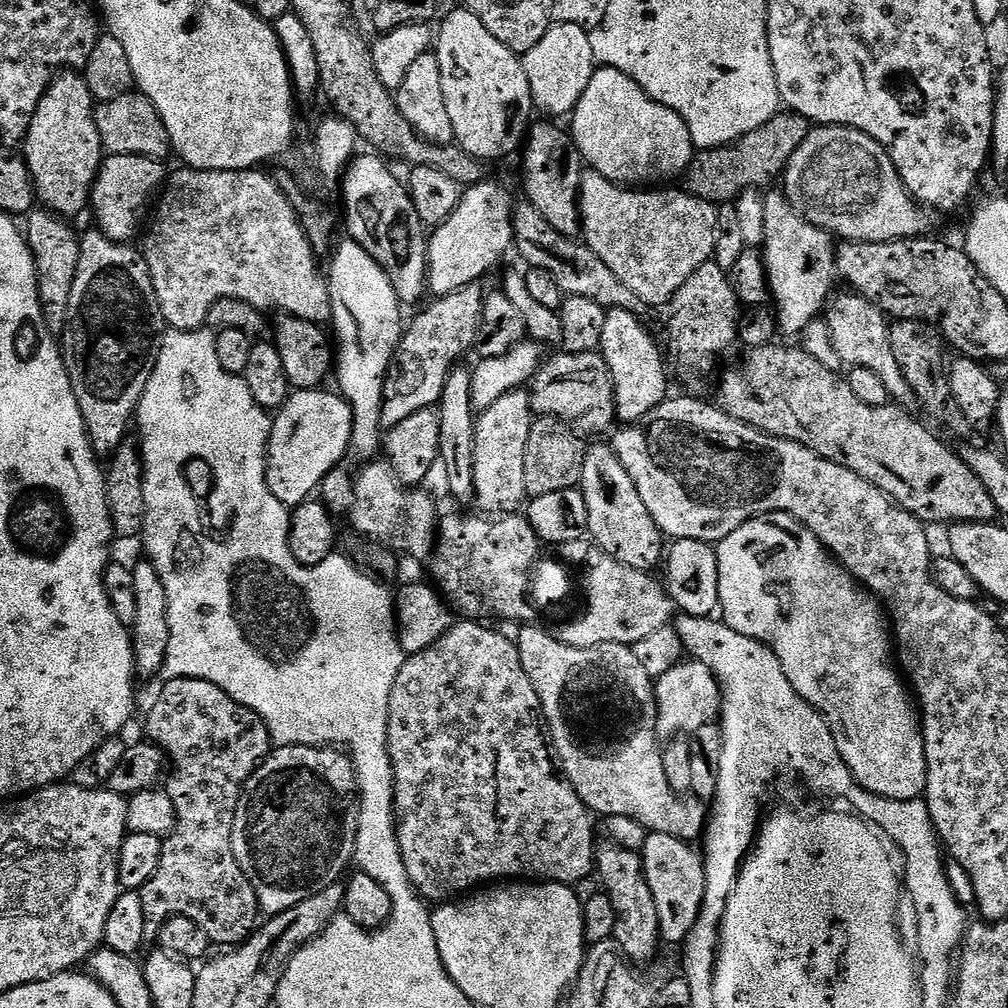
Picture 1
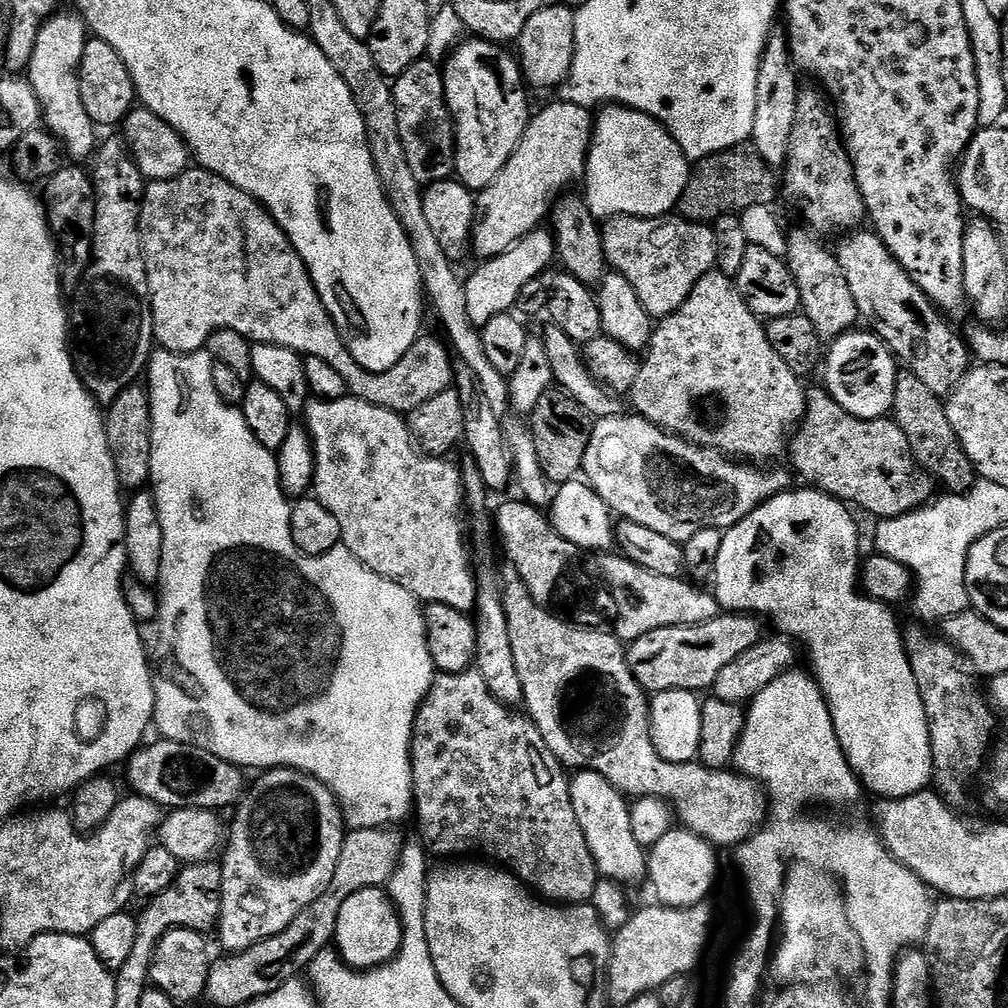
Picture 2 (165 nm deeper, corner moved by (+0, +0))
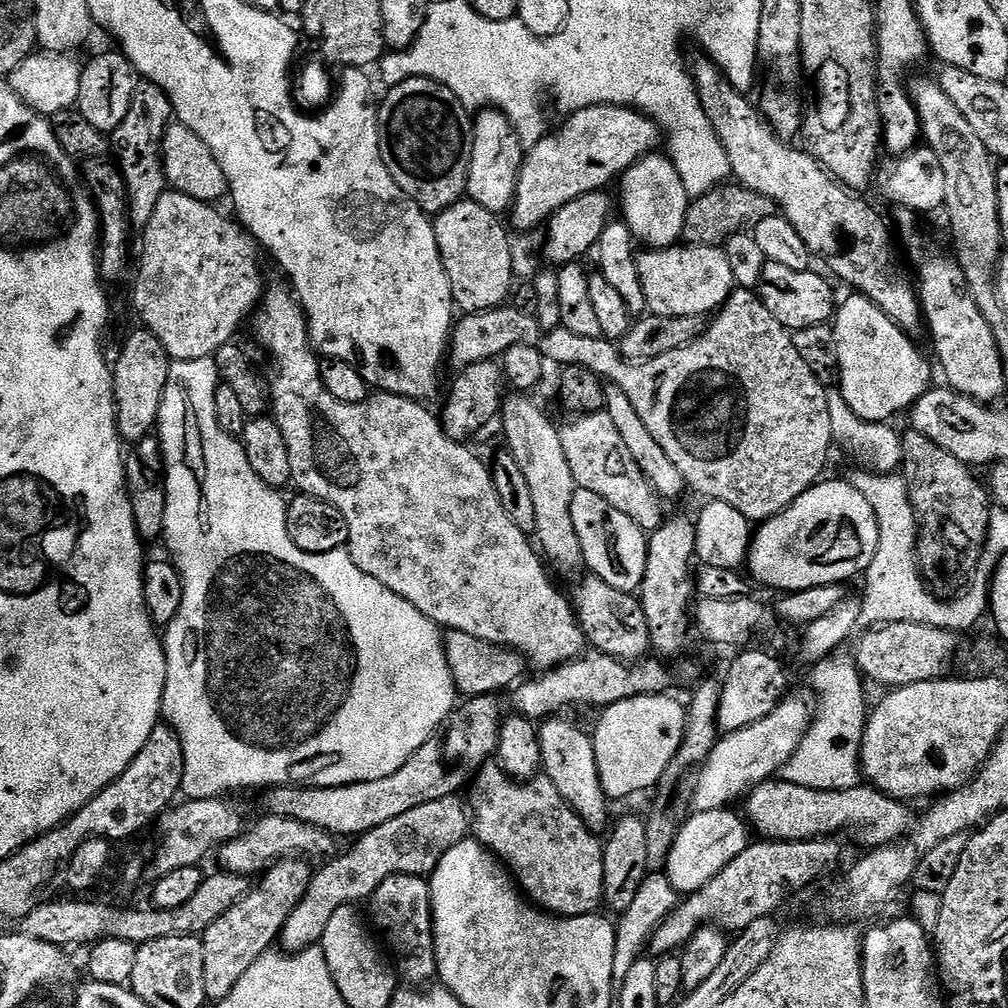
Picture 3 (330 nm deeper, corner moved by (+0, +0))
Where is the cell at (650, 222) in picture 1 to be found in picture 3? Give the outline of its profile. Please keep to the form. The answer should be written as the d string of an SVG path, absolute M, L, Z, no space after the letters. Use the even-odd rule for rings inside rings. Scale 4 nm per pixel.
M681 243L670 248L648 248L637 255L638 278L646 290L647 311L654 316L703 316L715 313L736 288L723 247Z

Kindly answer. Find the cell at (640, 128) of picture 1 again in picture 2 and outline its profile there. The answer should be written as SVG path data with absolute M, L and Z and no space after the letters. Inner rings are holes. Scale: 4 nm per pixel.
M604 106L594 120L588 164L584 167L582 195L588 201L592 217L601 222L613 220L616 216L658 218L677 211L688 180L692 177L692 170L693 165L686 158L682 146L674 142L659 120L633 108Z

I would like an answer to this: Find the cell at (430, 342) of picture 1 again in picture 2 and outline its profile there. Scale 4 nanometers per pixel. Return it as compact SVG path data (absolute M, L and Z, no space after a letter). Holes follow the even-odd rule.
M541 226L534 229L530 234L526 234L524 240L520 240L510 250L506 250L501 256L493 256L485 259L484 264L472 277L464 280L466 290L466 310L470 310L470 322L477 326L482 326L490 322L490 318L498 318L498 314L512 312L518 302L518 294L522 294L522 286L526 282L541 279L551 264L556 260L556 237L552 235L547 227Z

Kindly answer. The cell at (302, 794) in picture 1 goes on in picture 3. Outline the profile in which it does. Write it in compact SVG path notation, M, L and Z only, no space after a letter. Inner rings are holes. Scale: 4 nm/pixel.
M289 858L280 860L263 873L260 885L249 887L247 894L241 898L214 926L204 931L204 957L206 958L206 994L209 1001L215 1002L226 998L230 990L262 958L264 952L269 951L277 943L280 931L284 928L286 918L302 902L306 890L310 886L314 875L309 861L304 858Z

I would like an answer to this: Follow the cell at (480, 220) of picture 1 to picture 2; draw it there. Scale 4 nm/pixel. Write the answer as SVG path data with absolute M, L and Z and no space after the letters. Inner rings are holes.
M548 104L533 115L522 142L498 178L476 196L478 215L472 230L472 247L480 258L501 256L526 234L549 219L550 205L569 191L572 183L583 181L588 151L592 145L594 116L577 104Z

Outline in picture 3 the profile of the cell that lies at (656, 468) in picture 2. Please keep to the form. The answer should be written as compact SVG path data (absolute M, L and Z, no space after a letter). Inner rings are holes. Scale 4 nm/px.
M601 410L580 414L569 420L572 421L560 428L560 437L576 487L590 490L598 494L598 498L606 498L614 510L622 510L629 522L635 527L637 524L644 534L655 532L666 519L665 505L652 491L634 458L630 458L630 450L622 446L622 437L614 427L614 422L610 422L607 412Z

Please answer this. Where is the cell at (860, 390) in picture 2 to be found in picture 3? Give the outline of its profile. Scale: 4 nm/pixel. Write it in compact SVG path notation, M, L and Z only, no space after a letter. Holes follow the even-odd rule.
M852 294L845 304L843 301L837 307L834 327L840 363L838 387L858 418L891 421L891 416L899 412L907 413L933 383L933 365L928 365L923 354L912 345L915 344L913 337L906 335L893 320L882 314L882 310L878 310L874 302L864 296Z

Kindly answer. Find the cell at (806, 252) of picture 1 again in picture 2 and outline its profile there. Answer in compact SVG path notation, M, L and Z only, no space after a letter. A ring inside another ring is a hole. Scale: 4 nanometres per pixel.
M801 87L798 98L798 114L794 118L794 131L790 133L790 154L782 169L782 188L783 191L785 188L792 195L794 203L800 204L800 212L804 215L805 220L803 223L817 233L851 234L863 229L868 220L866 202L862 198L862 190L858 190L856 167L852 164L852 159L848 157L848 146L833 109L830 107L825 93L819 87Z

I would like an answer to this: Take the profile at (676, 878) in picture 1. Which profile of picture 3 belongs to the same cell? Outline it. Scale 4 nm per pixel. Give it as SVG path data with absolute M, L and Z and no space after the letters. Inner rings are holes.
M728 808L709 812L693 811L691 815L685 824L683 821L677 827L666 865L670 886L677 894L691 894L702 890L702 886L706 886L710 878L714 878L722 869L730 866L730 862L734 862L734 858L738 858L738 854L742 854L742 850L746 850L750 843L749 825Z

